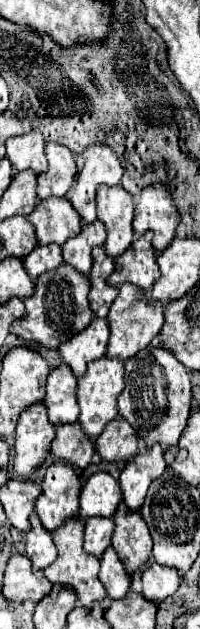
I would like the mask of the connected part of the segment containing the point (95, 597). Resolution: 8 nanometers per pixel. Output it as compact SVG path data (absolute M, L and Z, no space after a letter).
M79 516L75 518L67 518L57 530L51 532L53 536L53 542L59 550L59 556L57 560L45 568L45 576L49 578L49 582L57 582L57 584L65 584L65 586L71 586L75 588L77 596L79 596L79 604L83 606L93 606L93 602L101 602L107 594L105 594L105 588L101 586L99 578L97 578L97 572L99 572L99 560L91 554L87 554L83 550L83 520Z

